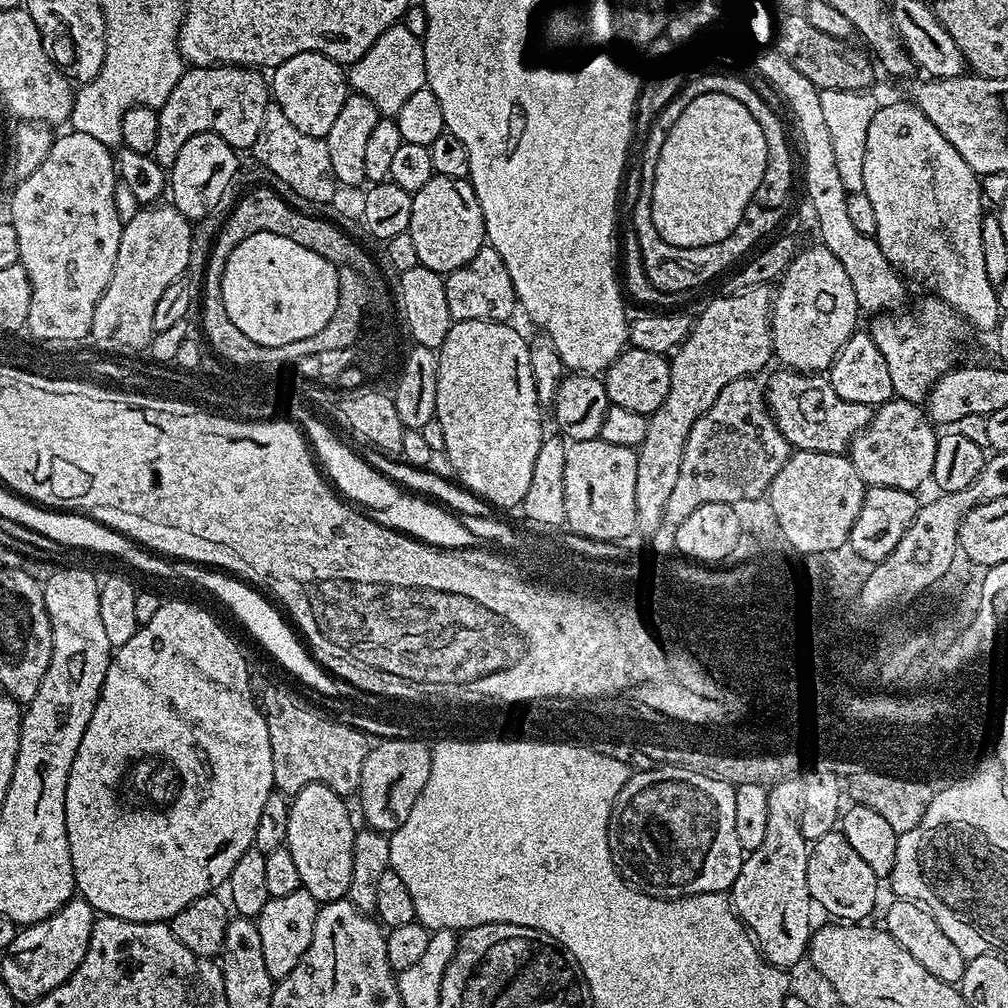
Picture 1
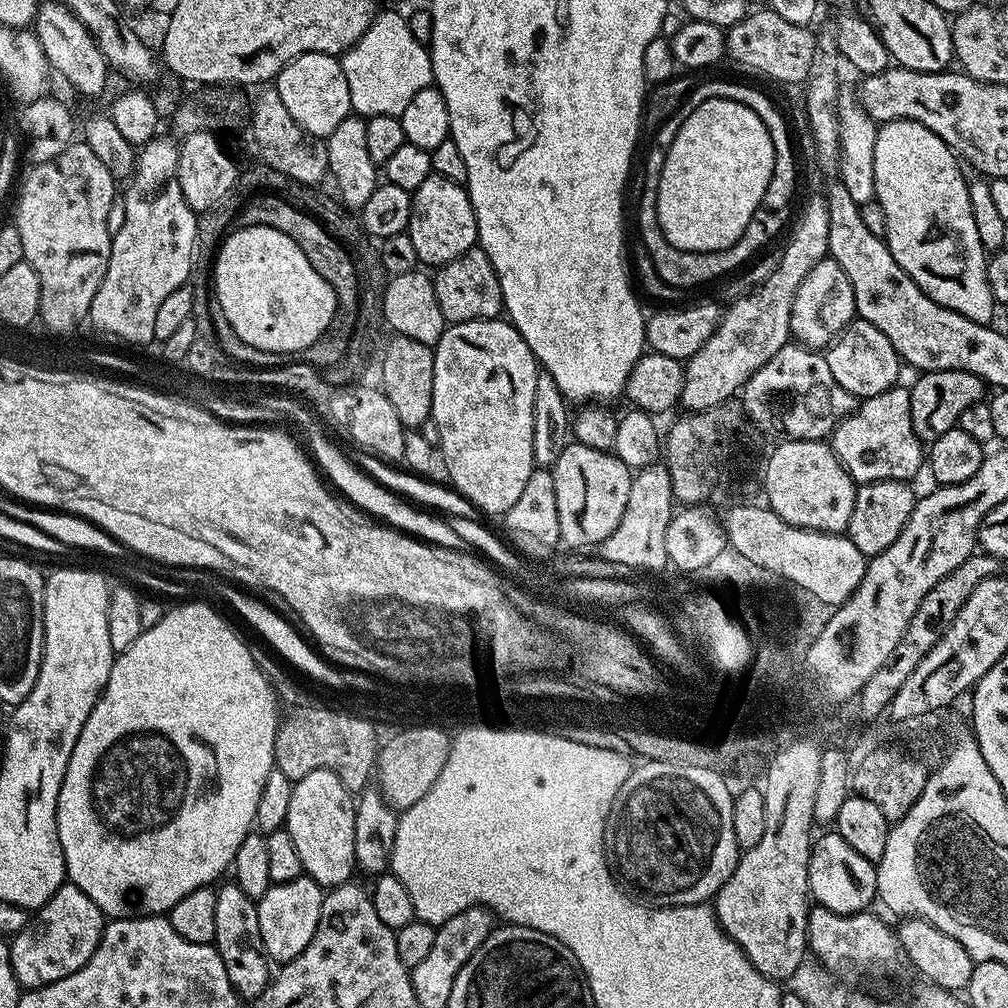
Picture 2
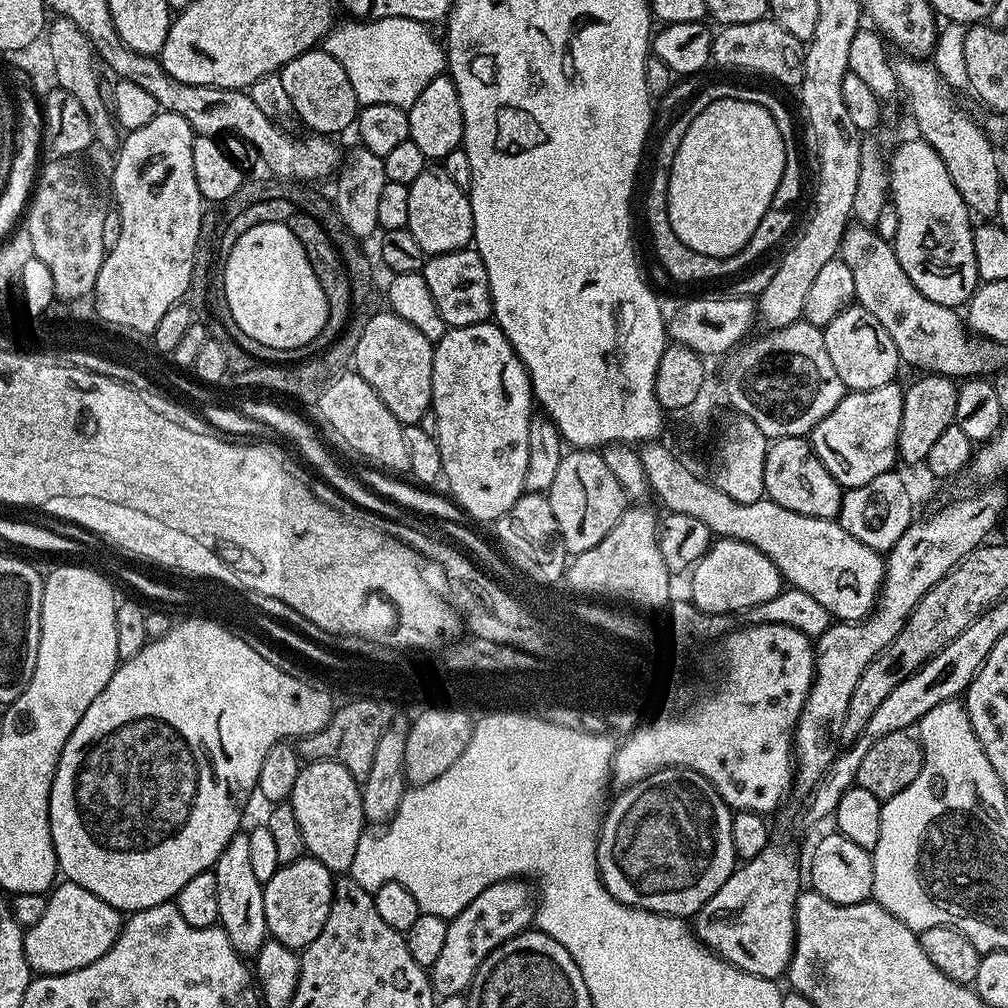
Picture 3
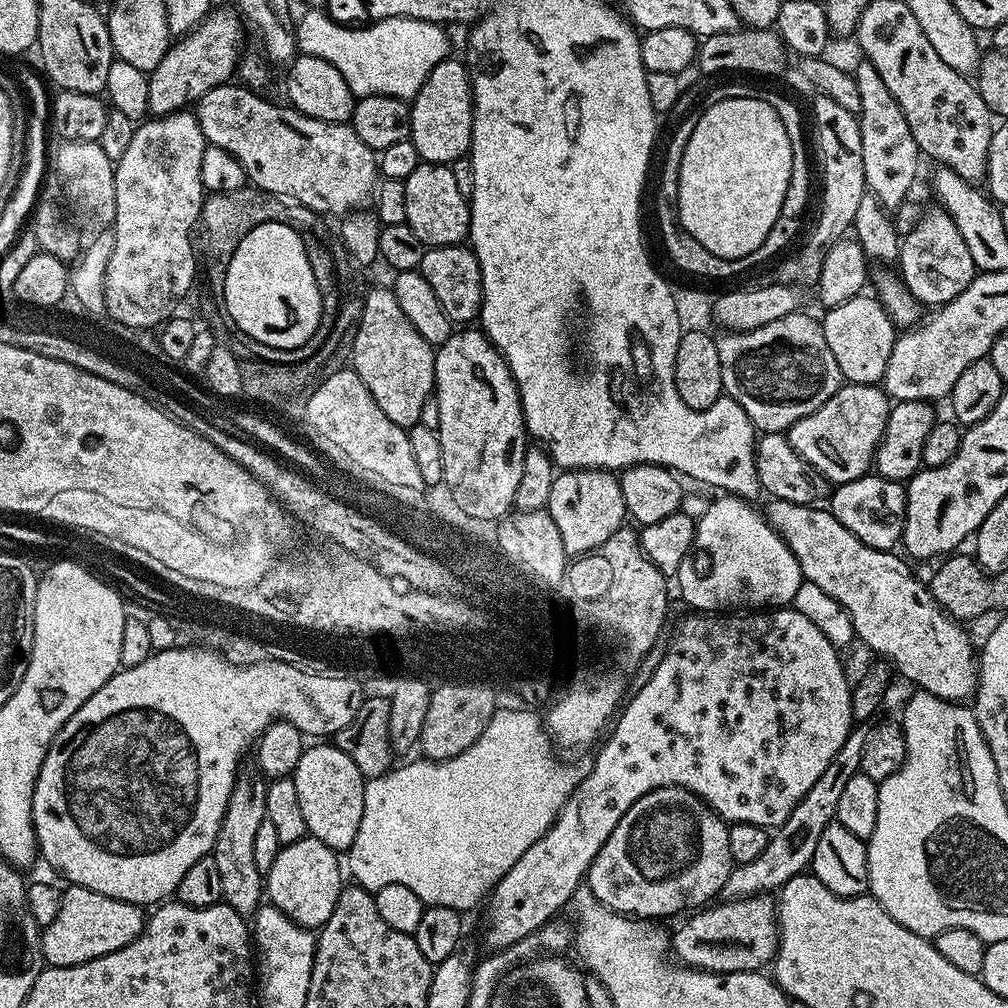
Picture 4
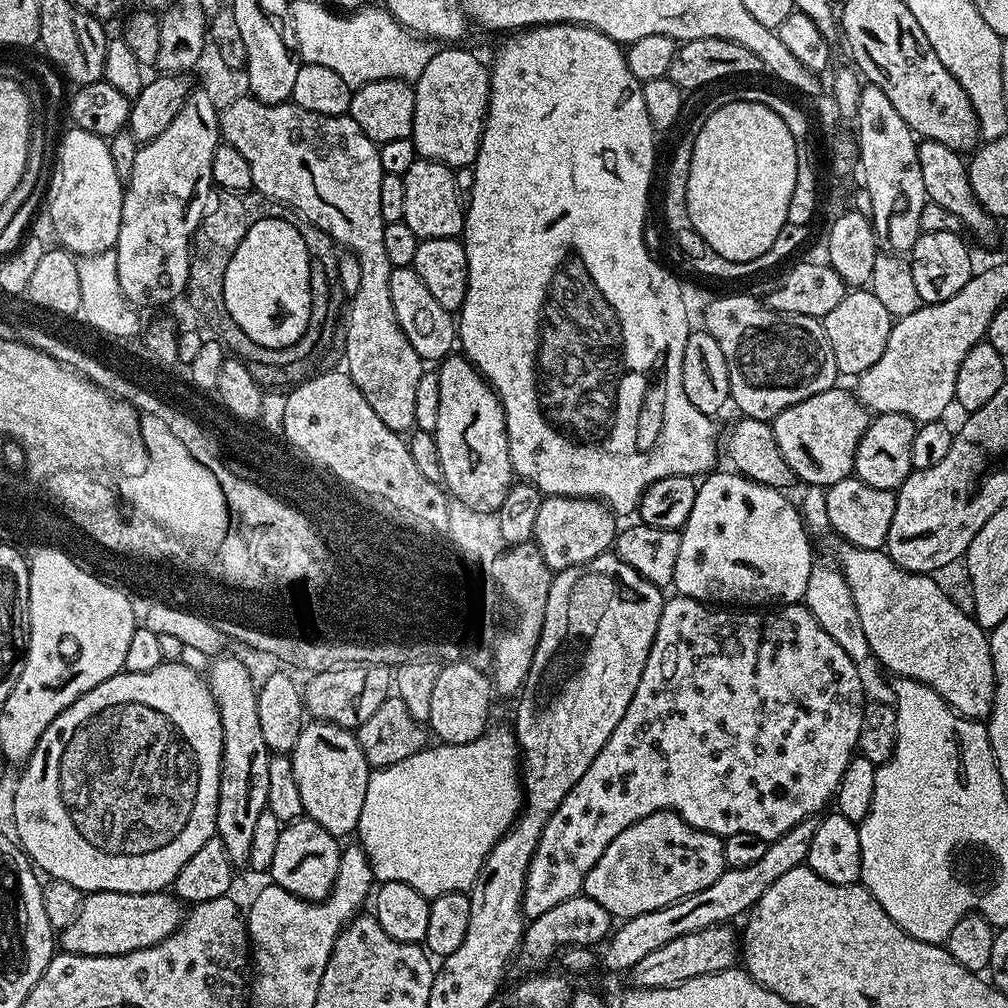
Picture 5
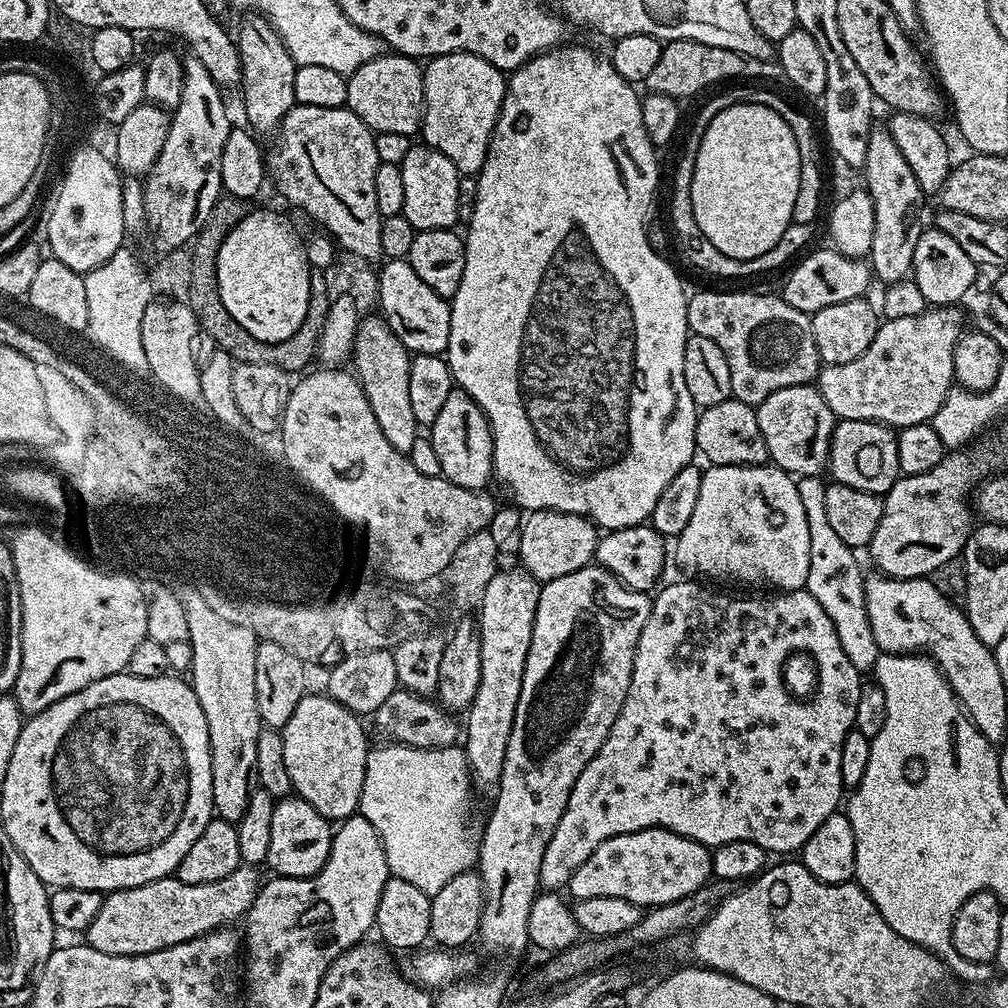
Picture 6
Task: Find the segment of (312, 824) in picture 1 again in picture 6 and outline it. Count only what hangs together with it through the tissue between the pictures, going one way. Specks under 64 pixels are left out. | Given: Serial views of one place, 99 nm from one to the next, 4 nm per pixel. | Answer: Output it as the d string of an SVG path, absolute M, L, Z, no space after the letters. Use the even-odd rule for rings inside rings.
M305 694L294 706L294 714L290 714L290 722L283 728L284 745L282 754L286 758L286 774L290 774L292 792L301 796L322 818L330 822L343 822L350 816L357 815L362 798L362 782L366 778L366 758L370 751L368 736L360 725L361 717L346 706L332 699L327 694L312 696Z

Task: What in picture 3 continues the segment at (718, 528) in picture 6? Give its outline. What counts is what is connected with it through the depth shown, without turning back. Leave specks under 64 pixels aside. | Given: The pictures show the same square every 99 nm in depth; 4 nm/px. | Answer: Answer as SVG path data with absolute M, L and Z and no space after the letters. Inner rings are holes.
M713 539L708 553L691 569L690 600L704 612L732 612L743 607L758 606L782 591L780 572L754 545L741 540Z

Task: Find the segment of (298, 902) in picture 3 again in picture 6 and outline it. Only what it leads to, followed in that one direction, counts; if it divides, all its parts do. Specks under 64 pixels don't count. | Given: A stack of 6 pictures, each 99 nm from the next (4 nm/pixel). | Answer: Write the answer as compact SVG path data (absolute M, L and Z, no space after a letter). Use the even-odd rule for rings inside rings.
M289 794L283 798L276 800L276 805L274 806L274 818L270 818L270 850L268 851L268 859L266 861L267 867L272 867L271 870L275 875L277 876L289 876L290 878L310 878L314 874L318 874L318 870L322 870L326 866L326 858L330 858L330 846L332 845L332 834L333 834L334 828L333 825L330 823L329 820L326 818L322 818L322 814L318 814L318 810L314 810L314 806L310 806L310 802L306 802L302 799L301 796L295 795L295 794Z

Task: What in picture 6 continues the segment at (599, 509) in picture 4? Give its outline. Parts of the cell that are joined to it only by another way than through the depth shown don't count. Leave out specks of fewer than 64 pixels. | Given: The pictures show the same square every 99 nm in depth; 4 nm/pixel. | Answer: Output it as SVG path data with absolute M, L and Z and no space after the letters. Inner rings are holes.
M558 510L528 512L520 525L518 560L523 571L529 572L535 580L562 578L562 574L574 574L574 570L582 570L593 563L600 537L596 525L584 516Z

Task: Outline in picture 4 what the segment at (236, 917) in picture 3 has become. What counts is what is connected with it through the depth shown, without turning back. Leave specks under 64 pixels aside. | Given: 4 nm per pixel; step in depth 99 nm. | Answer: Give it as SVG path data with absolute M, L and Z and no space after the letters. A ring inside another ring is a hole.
M255 766L241 767L236 774L234 790L230 794L230 802L226 802L226 814L222 818L222 826L216 835L211 855L218 866L218 878L222 881L223 903L229 904L238 914L245 918L256 915L262 904L262 893L266 884L258 865L254 862L254 837L258 834L258 826L262 826L266 810L266 777Z

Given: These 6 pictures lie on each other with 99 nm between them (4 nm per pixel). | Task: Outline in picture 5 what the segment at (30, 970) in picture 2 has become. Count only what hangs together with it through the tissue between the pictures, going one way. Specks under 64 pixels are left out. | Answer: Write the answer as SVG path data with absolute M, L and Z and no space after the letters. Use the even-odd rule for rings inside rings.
M168 890L146 894L89 892L85 895L74 922L59 929L58 944L63 951L79 956L130 954L134 950L154 946L170 934L174 934L174 930L185 915L181 901Z

